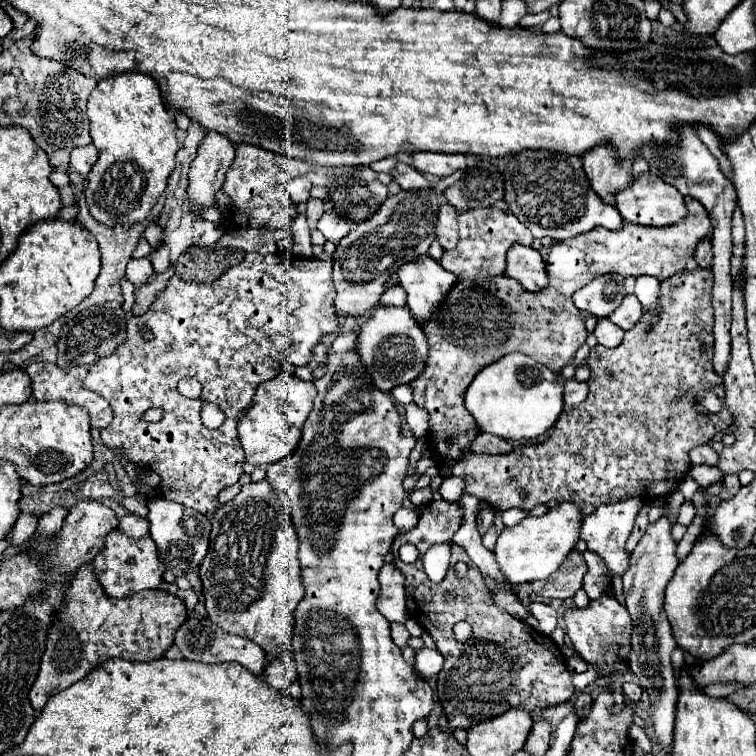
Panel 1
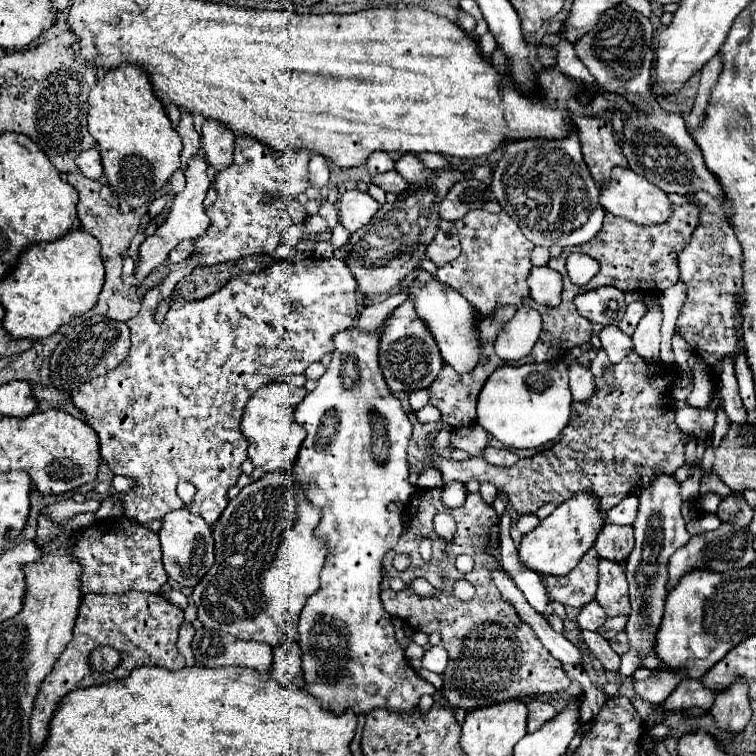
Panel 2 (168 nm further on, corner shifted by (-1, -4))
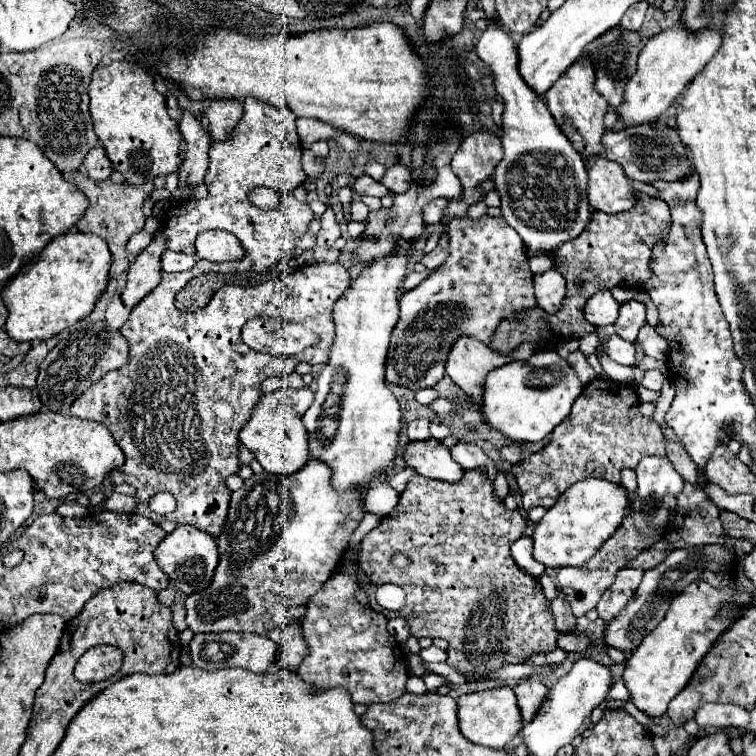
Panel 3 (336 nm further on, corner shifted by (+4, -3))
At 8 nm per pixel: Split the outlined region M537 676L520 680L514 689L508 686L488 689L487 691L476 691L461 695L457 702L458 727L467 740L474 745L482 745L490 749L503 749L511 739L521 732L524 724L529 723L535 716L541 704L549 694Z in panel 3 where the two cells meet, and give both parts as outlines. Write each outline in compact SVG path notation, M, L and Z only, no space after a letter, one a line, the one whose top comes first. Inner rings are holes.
M537 676L520 680L519 685L516 685L513 692L524 724L529 723L537 716L537 712L547 698L549 691L548 687L545 687Z
M501 686L461 695L456 702L458 727L463 737L474 745L482 745L495 750L503 749L524 727L516 696L511 687Z

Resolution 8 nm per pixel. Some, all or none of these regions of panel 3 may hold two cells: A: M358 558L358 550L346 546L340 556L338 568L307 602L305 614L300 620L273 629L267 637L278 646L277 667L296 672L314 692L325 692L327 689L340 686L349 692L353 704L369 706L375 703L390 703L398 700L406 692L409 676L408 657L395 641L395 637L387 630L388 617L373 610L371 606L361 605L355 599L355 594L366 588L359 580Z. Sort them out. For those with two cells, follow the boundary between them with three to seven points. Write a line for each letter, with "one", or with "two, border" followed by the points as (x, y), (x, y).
A: two, border (299, 621), (299, 630), (305, 641), (307, 651), (296, 667), (296, 672)

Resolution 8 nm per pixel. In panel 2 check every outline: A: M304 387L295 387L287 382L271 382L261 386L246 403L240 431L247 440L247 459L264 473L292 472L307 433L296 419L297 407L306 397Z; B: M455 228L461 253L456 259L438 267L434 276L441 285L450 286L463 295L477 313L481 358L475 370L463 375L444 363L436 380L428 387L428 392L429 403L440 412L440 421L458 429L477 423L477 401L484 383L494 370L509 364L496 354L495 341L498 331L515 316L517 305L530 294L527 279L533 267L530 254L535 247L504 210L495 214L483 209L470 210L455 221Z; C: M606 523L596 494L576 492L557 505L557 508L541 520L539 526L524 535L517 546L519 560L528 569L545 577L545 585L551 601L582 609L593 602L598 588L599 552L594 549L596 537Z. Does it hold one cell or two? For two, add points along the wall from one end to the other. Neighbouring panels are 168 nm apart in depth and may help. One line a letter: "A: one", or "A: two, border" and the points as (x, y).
A: one
B: two, border (516, 305), (500, 305), (490, 316), (479, 319)
C: two, border (593, 547), (590, 547), (567, 573), (563, 575), (550, 574), (545, 577)

